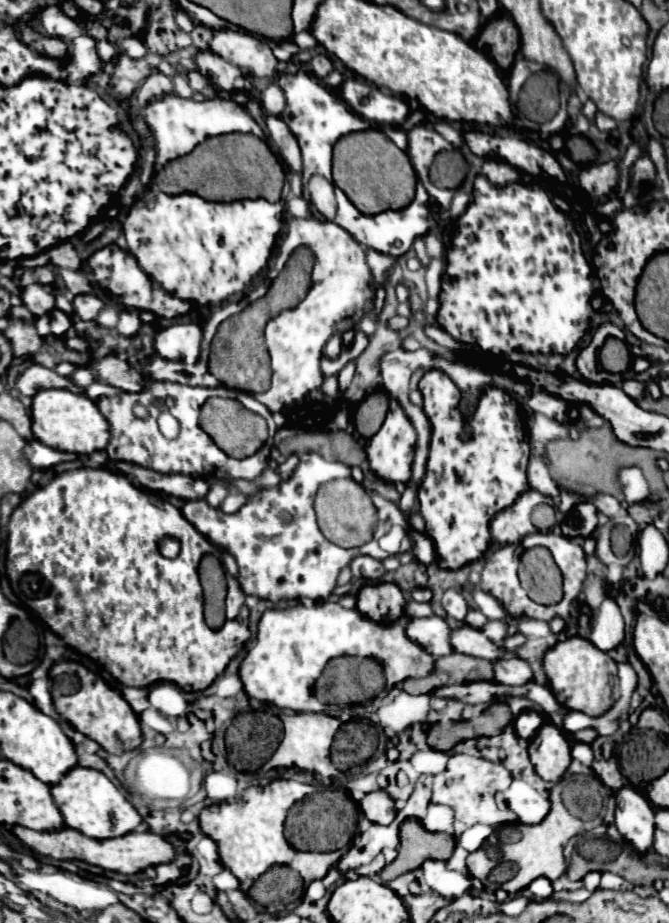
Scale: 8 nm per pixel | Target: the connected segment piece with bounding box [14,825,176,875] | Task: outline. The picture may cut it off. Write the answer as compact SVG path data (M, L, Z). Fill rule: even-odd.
M14 827L14 835L24 841L30 849L34 849L40 855L48 855L52 859L78 859L78 861L86 861L90 865L98 865L102 869L108 871L116 871L116 873L124 873L124 875L132 875L138 871L144 871L148 867L156 867L162 863L172 863L176 859L176 847L162 835L156 833L130 833L130 835L122 835L122 837L114 837L114 839L92 839L86 837L84 833L64 827L60 831L32 831L28 827Z

